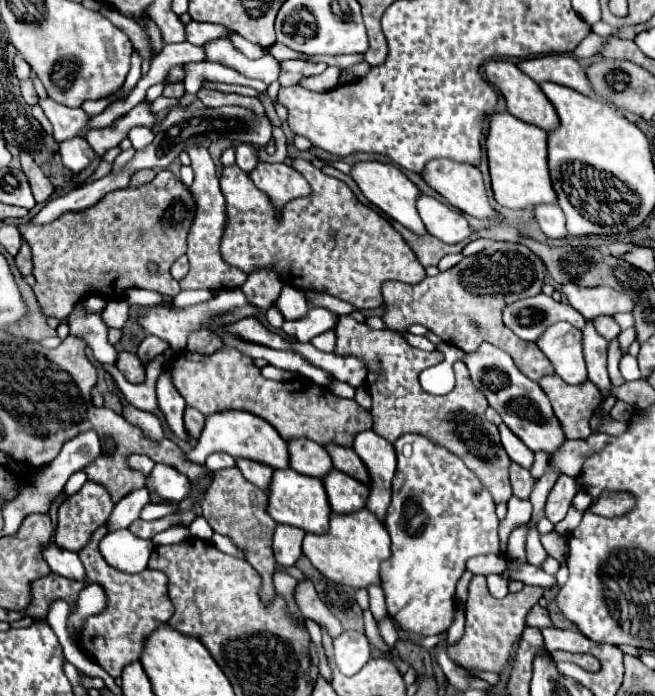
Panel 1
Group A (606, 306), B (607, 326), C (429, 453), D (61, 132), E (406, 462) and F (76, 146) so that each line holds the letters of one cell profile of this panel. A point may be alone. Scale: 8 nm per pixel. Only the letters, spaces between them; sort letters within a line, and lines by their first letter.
A
B
C E
D
F

